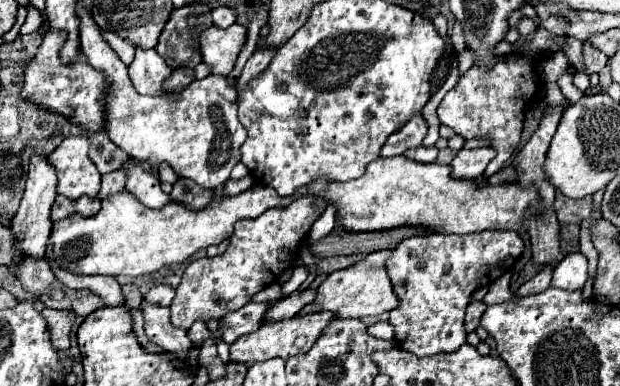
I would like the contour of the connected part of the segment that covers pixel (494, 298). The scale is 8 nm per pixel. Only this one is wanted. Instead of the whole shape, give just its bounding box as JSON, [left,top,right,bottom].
[484,271,518,305]

